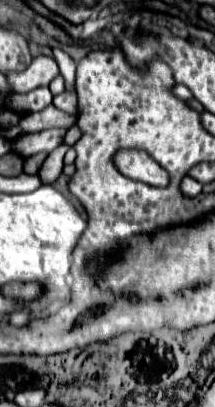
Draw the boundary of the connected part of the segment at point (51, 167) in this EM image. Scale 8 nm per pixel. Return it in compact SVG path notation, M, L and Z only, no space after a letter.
M60 145L58 149L54 149L54 151L46 157L44 165L42 165L38 171L38 175L42 177L44 184L52 184L60 177L62 167L64 167L62 159L64 159L64 153L66 153L68 149L70 149L70 145Z

